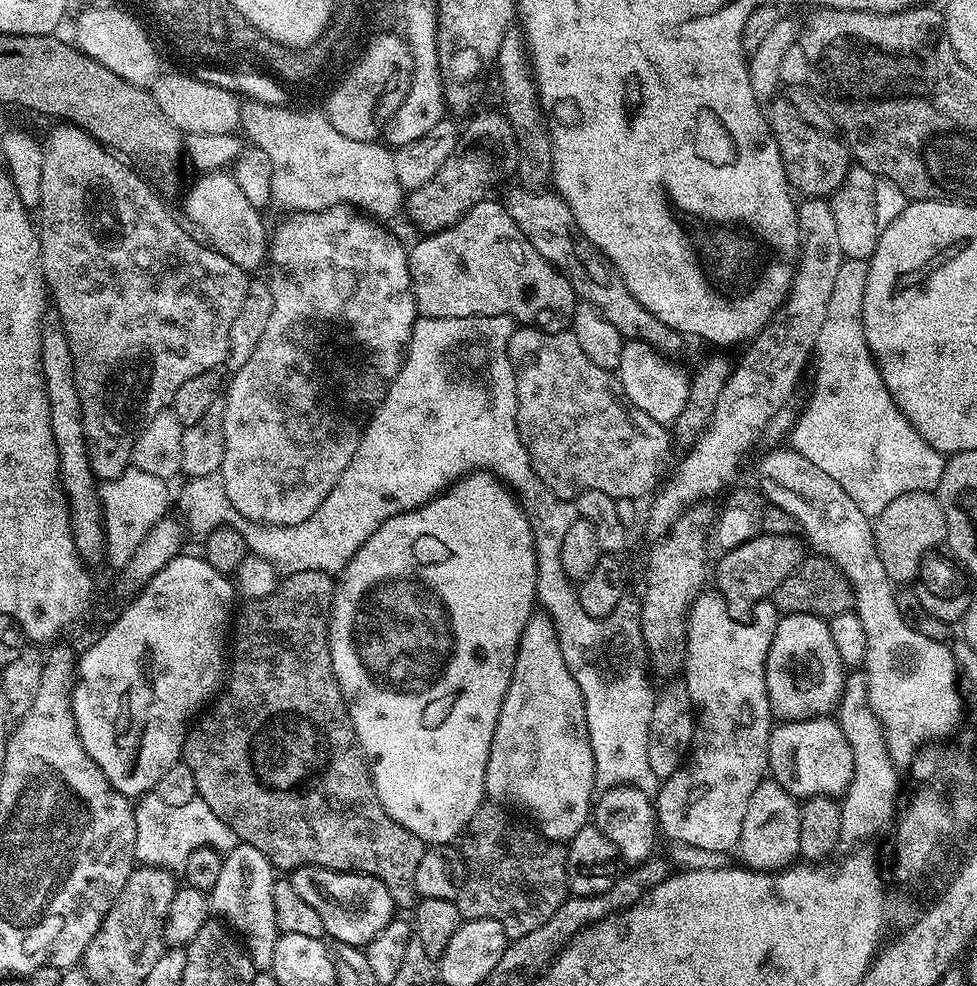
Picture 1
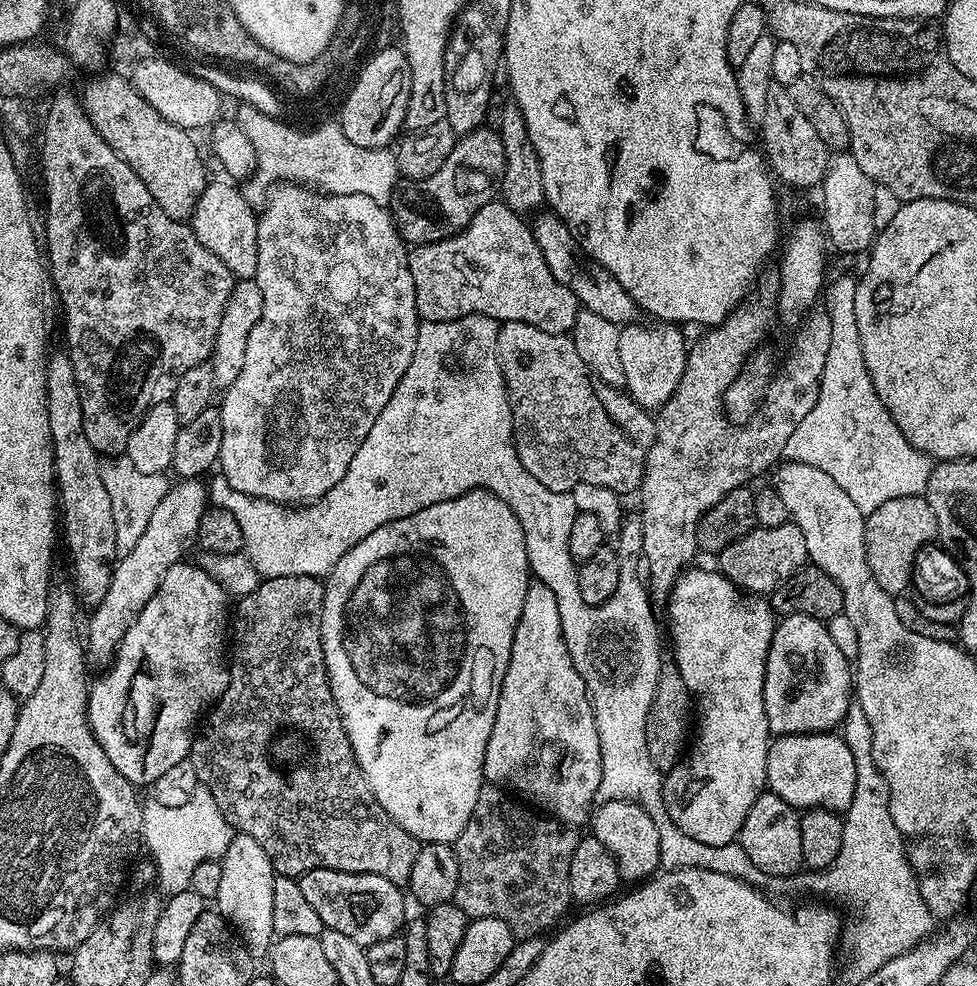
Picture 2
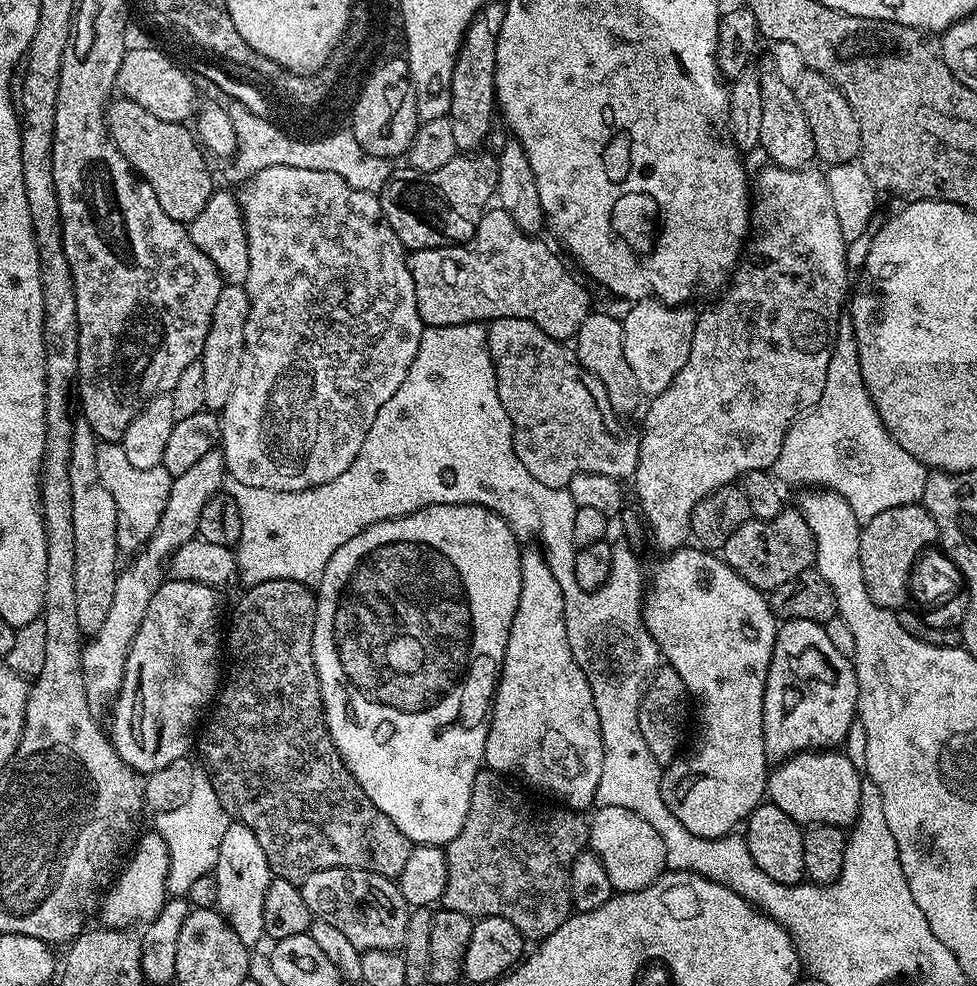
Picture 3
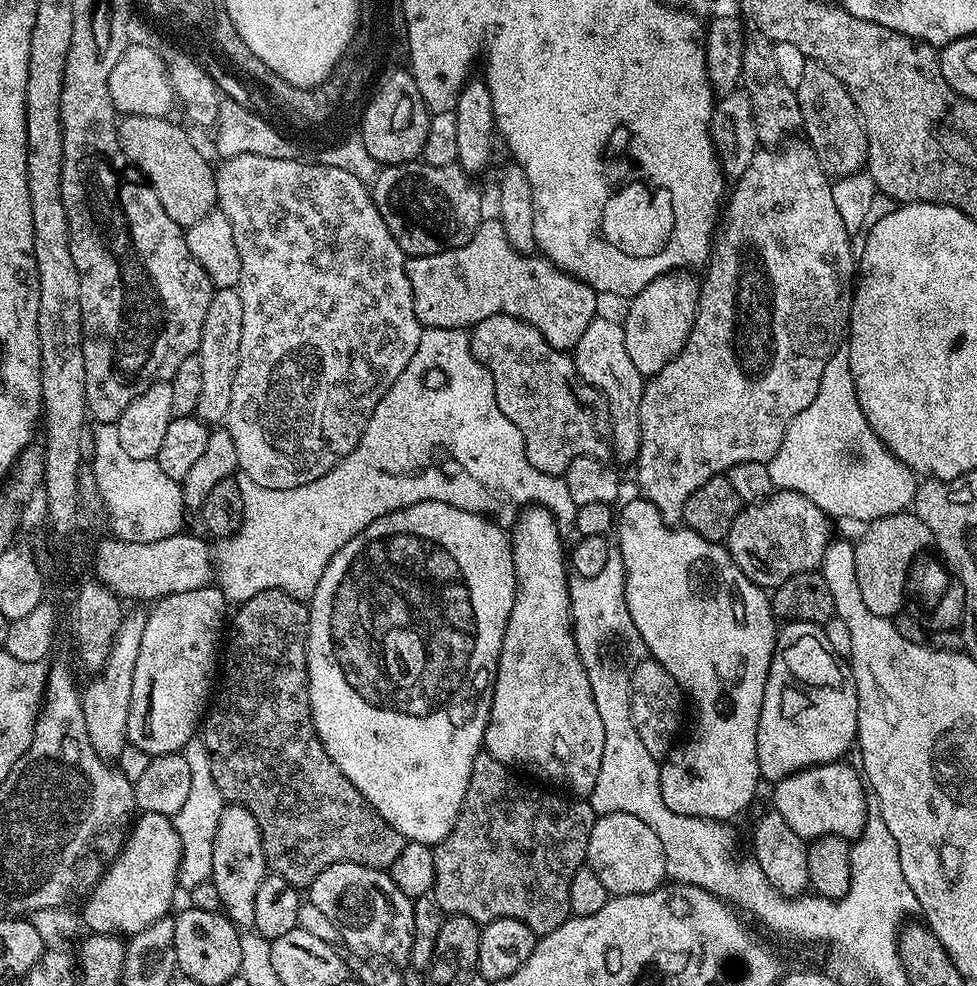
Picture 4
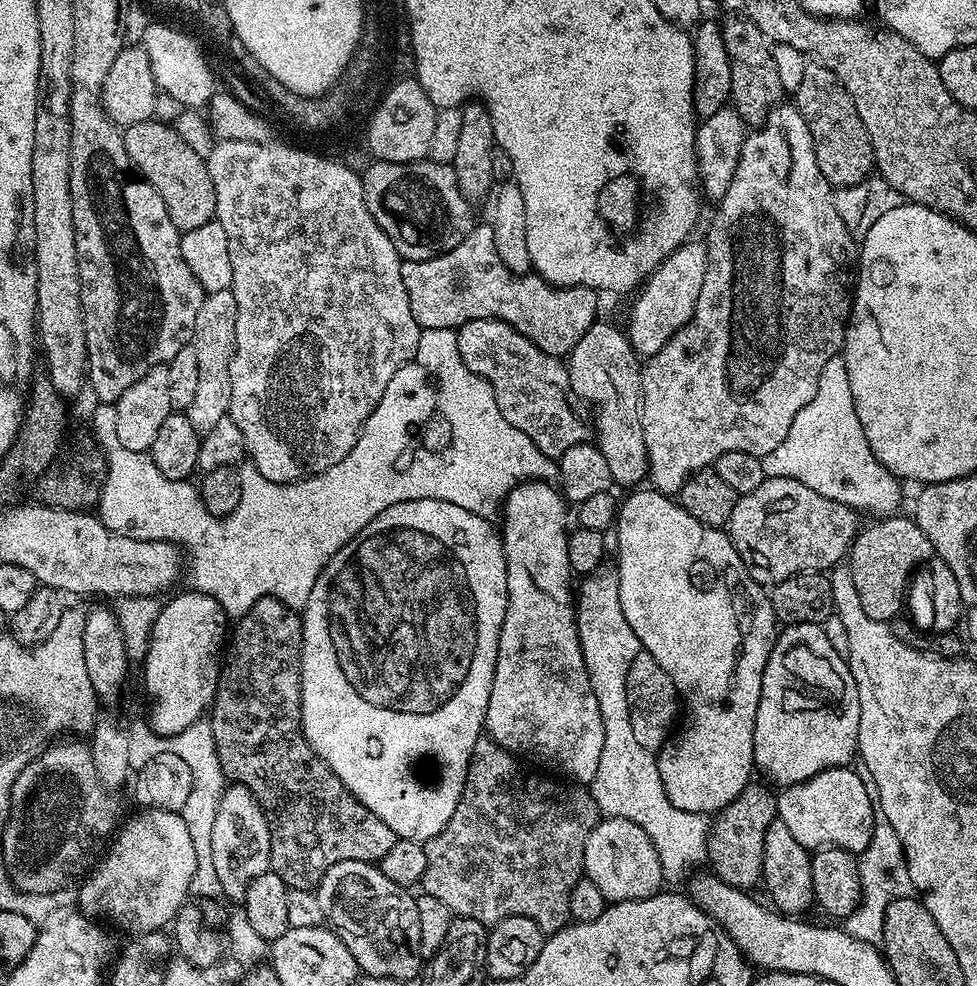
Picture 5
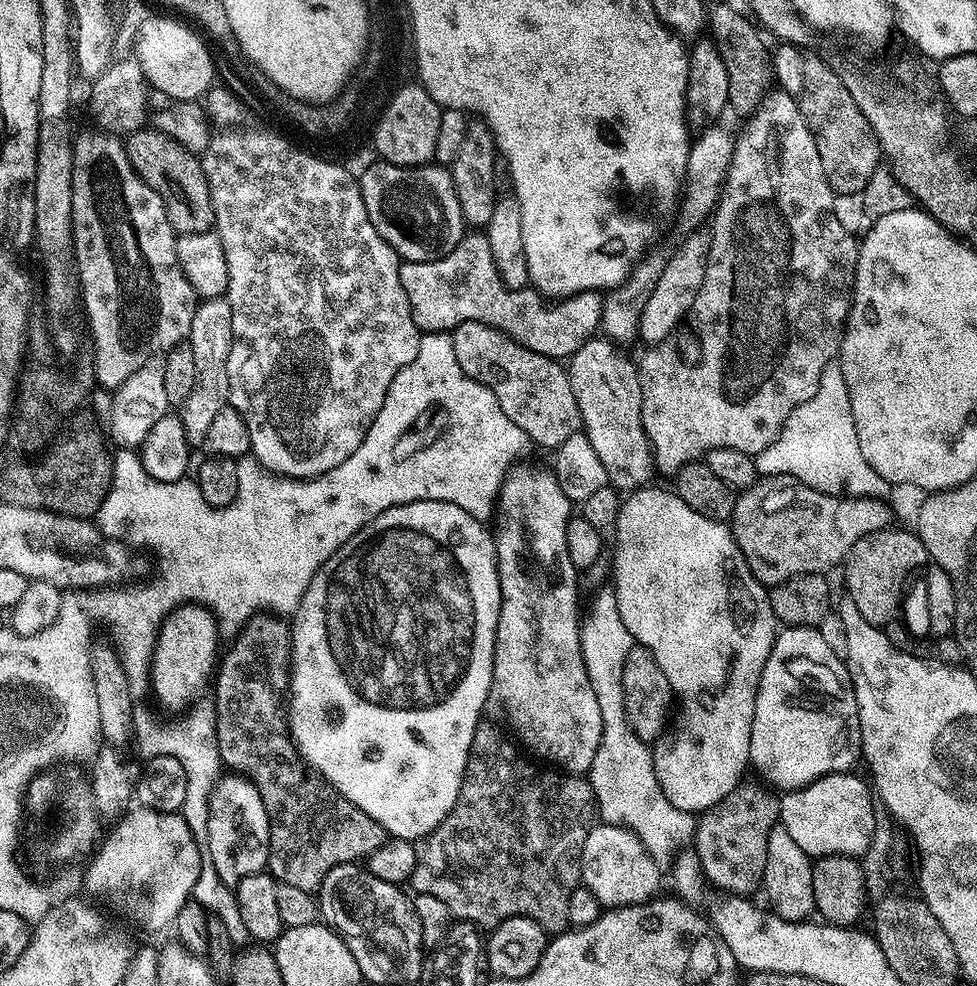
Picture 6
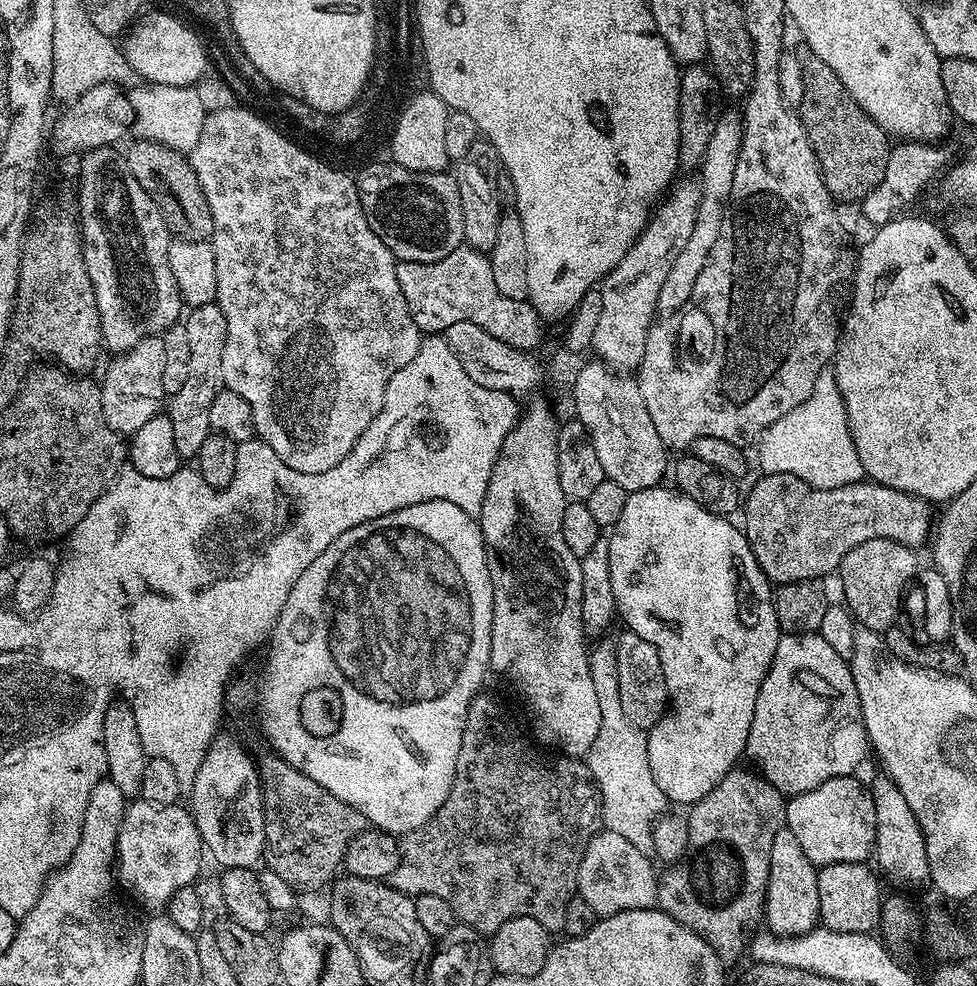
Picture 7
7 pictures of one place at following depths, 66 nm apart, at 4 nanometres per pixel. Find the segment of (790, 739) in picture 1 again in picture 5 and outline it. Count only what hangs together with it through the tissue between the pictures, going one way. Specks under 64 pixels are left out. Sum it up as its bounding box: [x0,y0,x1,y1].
[776,766,876,854]

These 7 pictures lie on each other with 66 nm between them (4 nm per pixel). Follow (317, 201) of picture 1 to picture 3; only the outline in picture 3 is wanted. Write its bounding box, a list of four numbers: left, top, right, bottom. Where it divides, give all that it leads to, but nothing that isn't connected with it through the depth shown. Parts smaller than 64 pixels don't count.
[227,100,393,194]

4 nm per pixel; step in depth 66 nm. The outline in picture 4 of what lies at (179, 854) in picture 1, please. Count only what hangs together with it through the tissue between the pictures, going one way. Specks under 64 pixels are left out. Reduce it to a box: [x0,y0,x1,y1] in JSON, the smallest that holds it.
[174,738,226,890]

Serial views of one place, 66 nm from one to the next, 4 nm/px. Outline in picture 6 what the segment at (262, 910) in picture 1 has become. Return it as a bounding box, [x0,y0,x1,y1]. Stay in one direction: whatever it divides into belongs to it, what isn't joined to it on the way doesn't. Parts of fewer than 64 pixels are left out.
[206,774,268,886]

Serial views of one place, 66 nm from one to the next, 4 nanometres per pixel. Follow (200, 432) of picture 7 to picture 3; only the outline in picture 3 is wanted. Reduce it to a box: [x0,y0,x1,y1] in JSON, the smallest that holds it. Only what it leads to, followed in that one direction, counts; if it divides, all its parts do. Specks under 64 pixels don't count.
[198,284,250,410]

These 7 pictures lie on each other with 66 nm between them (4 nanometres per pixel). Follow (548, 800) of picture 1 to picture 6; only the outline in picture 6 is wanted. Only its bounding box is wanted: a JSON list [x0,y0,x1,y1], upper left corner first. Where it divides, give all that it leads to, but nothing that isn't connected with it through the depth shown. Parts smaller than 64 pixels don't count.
[491,463,602,774]

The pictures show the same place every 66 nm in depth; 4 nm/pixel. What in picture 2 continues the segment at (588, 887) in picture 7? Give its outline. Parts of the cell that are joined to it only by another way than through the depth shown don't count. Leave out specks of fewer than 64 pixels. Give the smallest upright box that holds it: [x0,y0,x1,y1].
[590,800,660,882]

